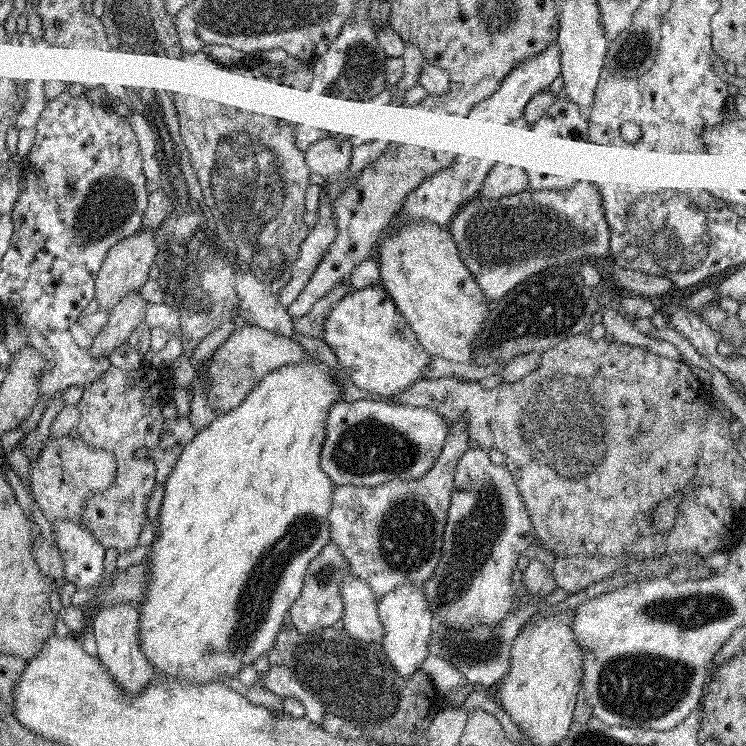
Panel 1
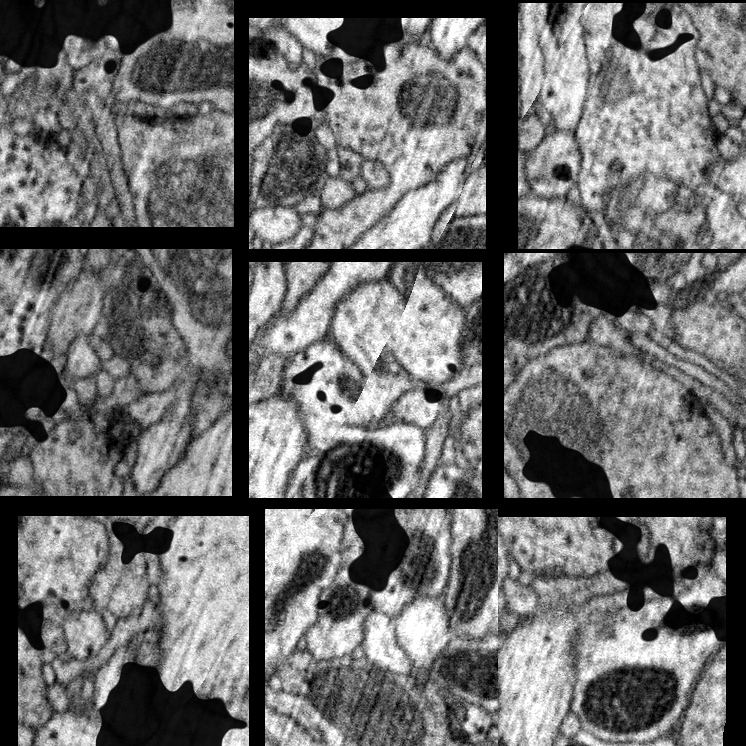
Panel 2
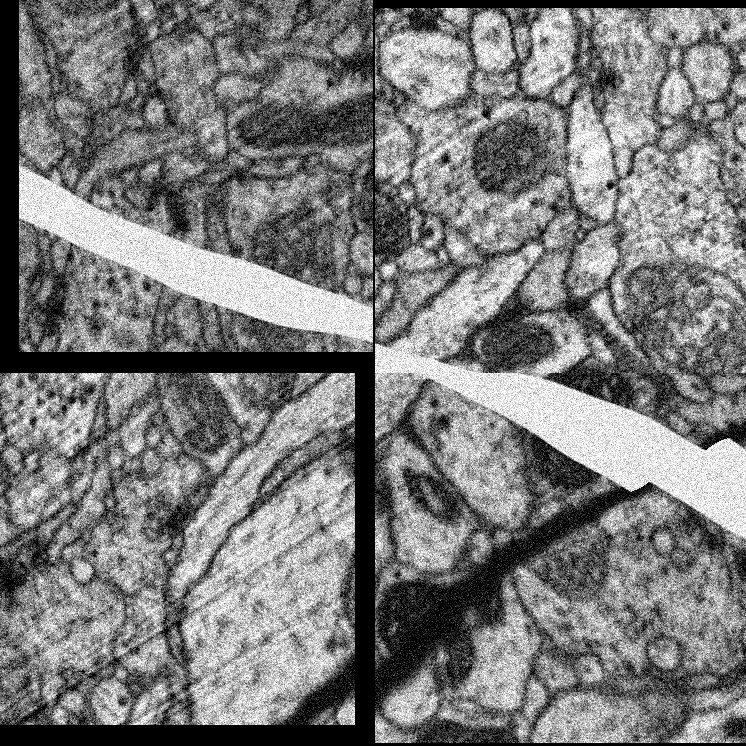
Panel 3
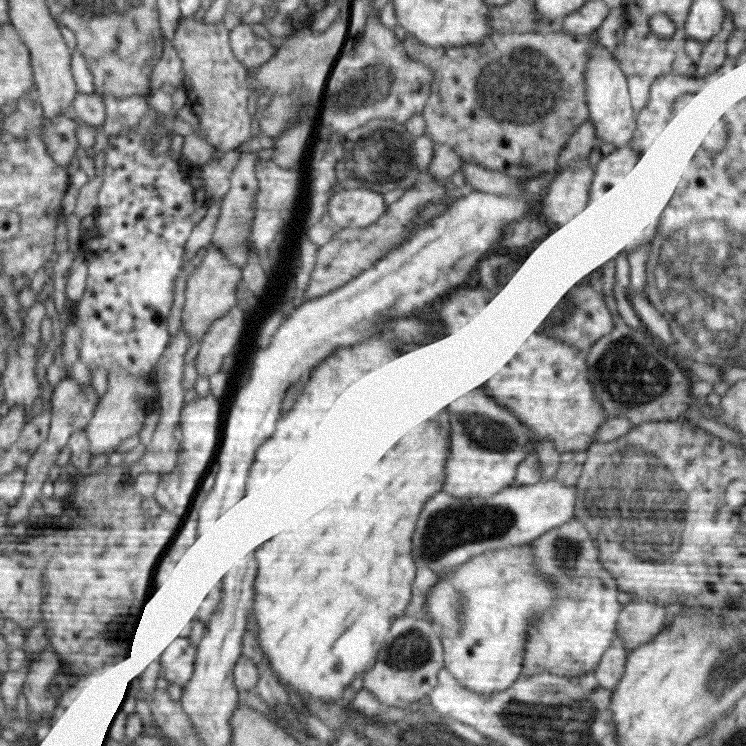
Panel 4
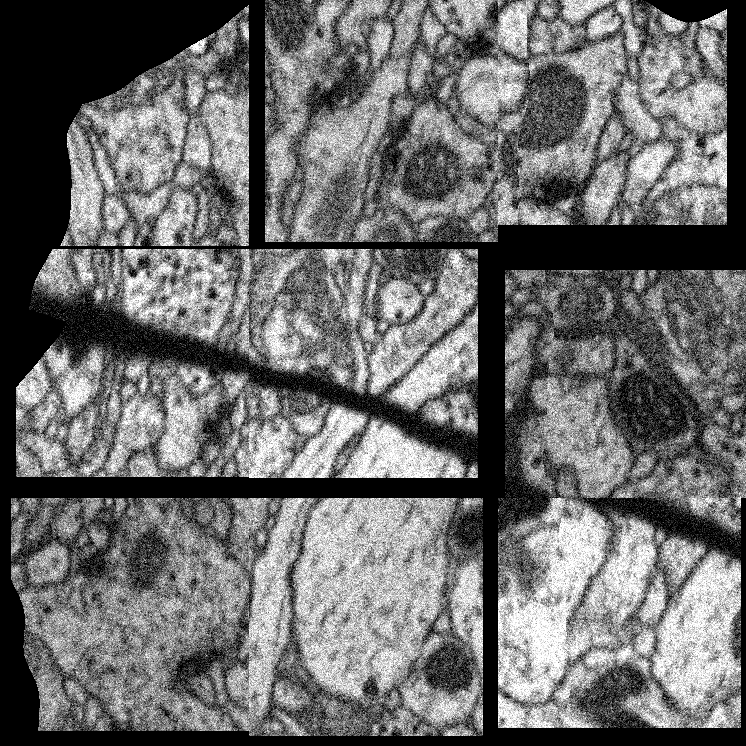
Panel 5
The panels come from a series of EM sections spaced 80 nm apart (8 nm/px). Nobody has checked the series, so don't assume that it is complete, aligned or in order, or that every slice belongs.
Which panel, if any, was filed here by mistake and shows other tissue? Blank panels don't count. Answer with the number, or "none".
none

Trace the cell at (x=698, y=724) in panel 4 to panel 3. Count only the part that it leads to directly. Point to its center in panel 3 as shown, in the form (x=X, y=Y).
(x=593, y=737)

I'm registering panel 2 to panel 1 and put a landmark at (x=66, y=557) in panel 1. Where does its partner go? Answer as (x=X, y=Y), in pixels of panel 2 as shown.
(x=60, y=628)

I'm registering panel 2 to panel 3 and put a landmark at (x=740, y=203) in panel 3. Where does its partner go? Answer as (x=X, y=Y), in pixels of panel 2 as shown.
(x=709, y=92)

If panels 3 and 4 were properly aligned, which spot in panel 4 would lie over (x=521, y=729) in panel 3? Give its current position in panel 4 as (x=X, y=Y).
(x=595, y=698)

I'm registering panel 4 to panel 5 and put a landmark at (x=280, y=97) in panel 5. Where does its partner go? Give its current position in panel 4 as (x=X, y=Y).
(x=259, y=26)

